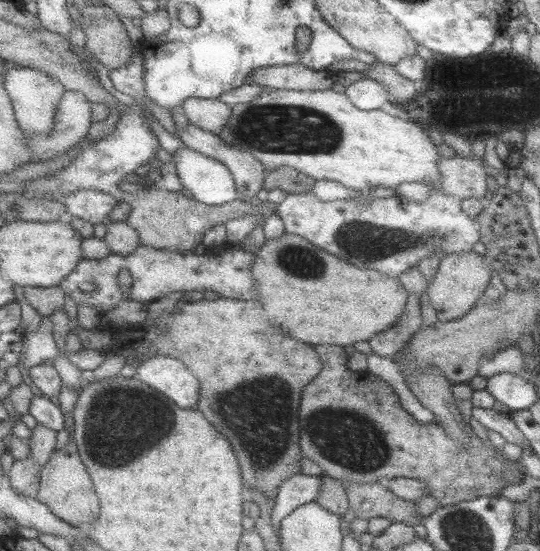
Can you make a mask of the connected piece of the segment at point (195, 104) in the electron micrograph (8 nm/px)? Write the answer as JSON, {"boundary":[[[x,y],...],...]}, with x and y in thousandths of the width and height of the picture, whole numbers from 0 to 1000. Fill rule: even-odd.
{"boundary":[[[346,178],[337,198],[350,221],[400,241],[430,212],[430,192],[407,178]]]}

